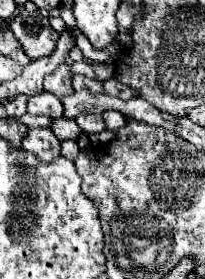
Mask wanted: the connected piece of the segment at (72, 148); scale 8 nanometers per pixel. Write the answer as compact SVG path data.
M65 140L61 142L61 155L69 160L74 160L79 154L80 149L76 141Z

